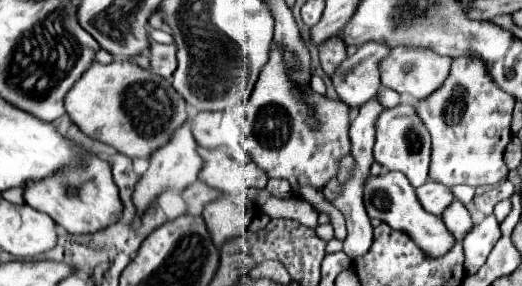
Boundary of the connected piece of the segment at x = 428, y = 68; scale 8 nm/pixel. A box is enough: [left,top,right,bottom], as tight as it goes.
[380,48,452,100]

